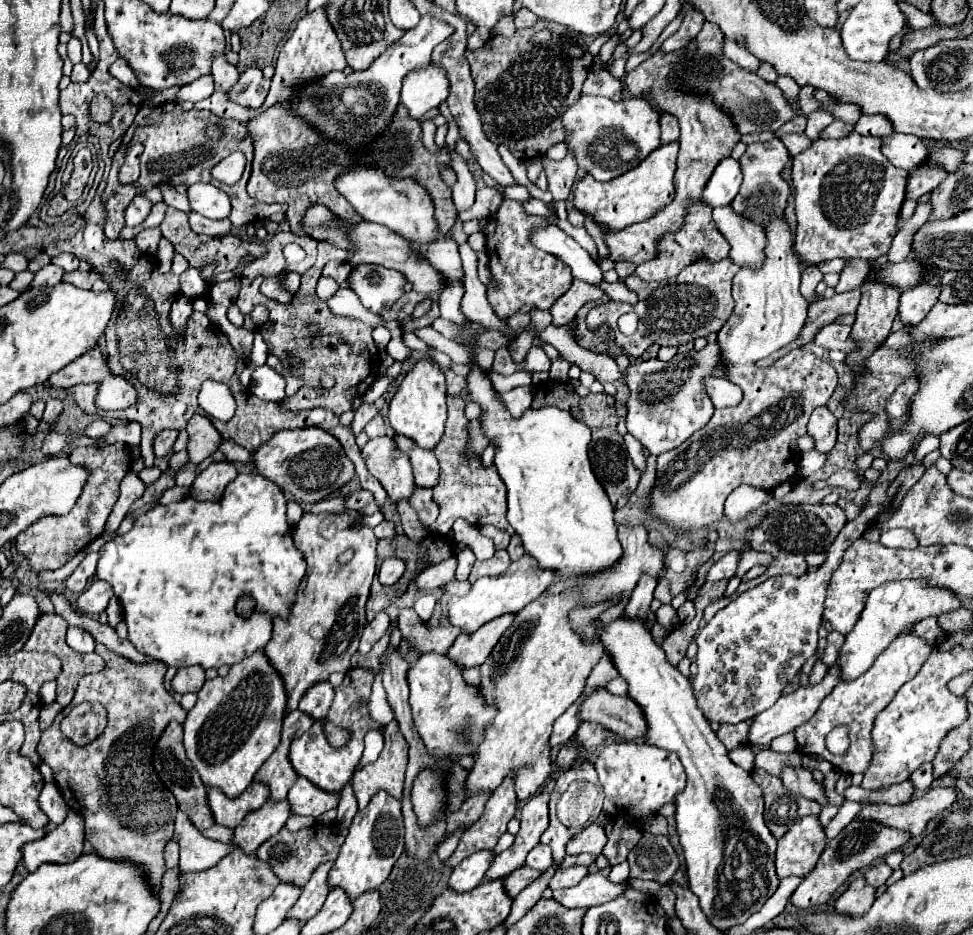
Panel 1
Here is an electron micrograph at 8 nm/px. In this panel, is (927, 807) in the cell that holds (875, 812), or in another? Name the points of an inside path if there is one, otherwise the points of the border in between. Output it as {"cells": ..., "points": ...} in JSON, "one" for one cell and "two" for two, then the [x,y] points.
{"cells":"one","points":[[901,810]]}

